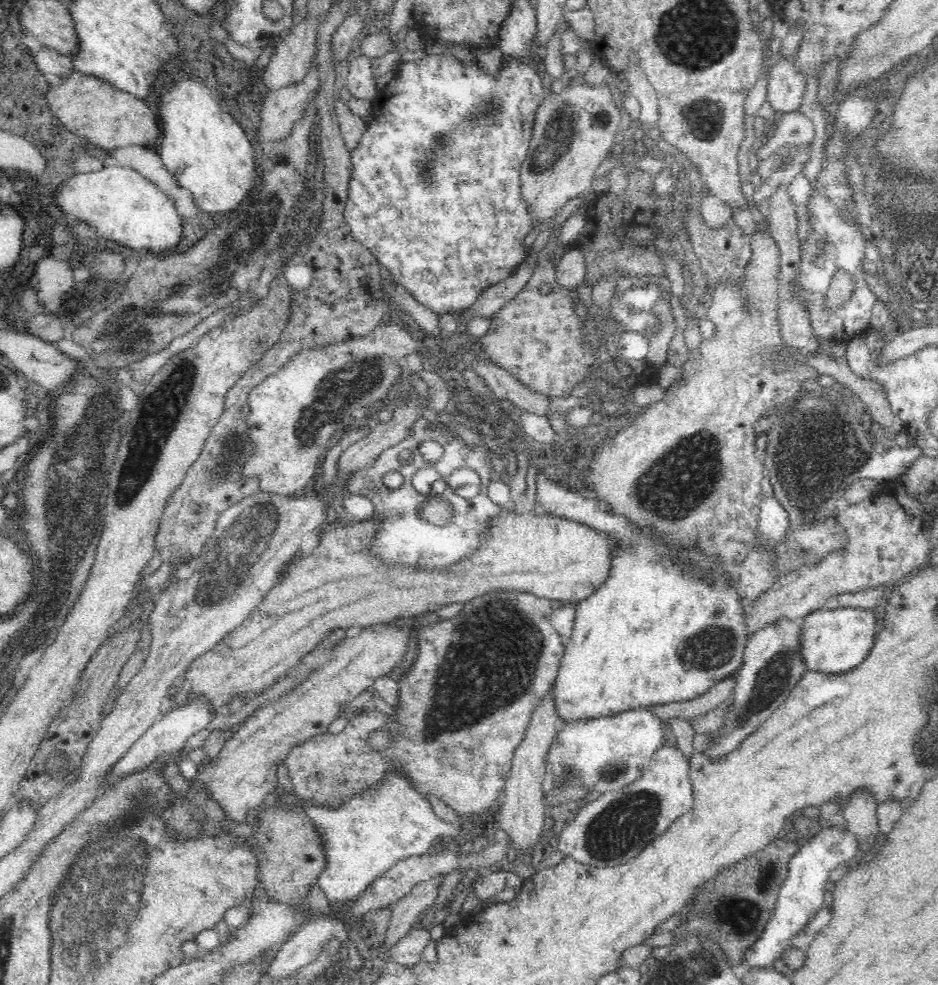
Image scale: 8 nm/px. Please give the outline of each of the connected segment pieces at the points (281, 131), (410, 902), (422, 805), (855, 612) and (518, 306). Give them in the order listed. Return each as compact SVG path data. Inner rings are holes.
M315 59L301 83L268 92L257 113L260 123L256 133L260 144L280 142L292 132L294 123L304 116L304 110L317 96L319 84L319 72Z
M444 876L419 882L406 896L392 904L388 929L382 945L383 951L389 951L394 944L404 938L413 928L412 924L419 921L421 913L433 906L443 882Z
M402 767L386 771L379 783L356 793L341 807L307 806L302 809L318 827L326 855L326 868L320 872L318 883L332 908L339 906L333 911L340 917L344 906L360 898L376 878L404 858L429 853L432 842L439 837L457 841L463 835L466 844L474 840L470 833L434 814L430 801L404 777Z
M827 606L813 611L802 623L802 656L805 670L842 674L856 668L868 656L876 636L874 608Z
M554 254L540 260L535 266L530 281L520 293L495 313L488 332L478 339L468 336L466 340L470 347L474 347L478 351L481 358L504 368L506 372L510 372L510 375L518 378L520 384L524 384L524 386L547 397L562 396L562 398L568 398L574 387L583 382L582 380L588 376L593 377L593 373L596 372L594 366L598 364L598 360L594 356L592 344L584 338L582 320L574 311L574 300L580 300L580 293L578 290L570 291L558 283L556 268L558 268L558 260ZM544 283L551 286L549 294L543 294L540 291L540 286Z

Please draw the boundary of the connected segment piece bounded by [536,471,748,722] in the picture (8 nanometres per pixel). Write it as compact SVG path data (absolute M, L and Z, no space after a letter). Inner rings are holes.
M538 471L536 480L536 502L540 504L544 512L554 515L563 519L574 520L578 523L588 525L602 533L608 533L614 543L616 543L616 550L612 552L612 560L610 560L610 572L608 576L594 592L582 601L576 603L577 613L574 628L569 638L565 643L565 651L561 660L561 665L555 680L554 688L554 701L556 701L556 711L560 722L570 721L586 721L596 718L601 718L609 715L618 715L619 713L631 710L648 707L659 706L659 704L668 704L672 702L687 702L699 698L705 694L714 685L723 682L726 678L730 677L740 670L743 663L743 652L745 644L747 643L747 628L745 625L745 607L746 604L741 596L737 593L737 587L731 584L731 580L724 573L725 568L719 562L712 559L712 556L706 556L703 552L695 550L695 548L678 549L677 546L667 546L667 544L660 544L657 538L652 536L647 530L637 528L633 522L630 522L624 516L614 514L606 508L597 498L585 498L579 491L571 491L564 485L564 481L553 481L548 479L541 471Z

